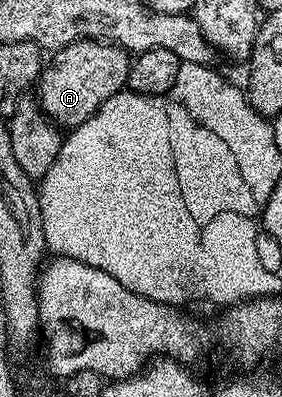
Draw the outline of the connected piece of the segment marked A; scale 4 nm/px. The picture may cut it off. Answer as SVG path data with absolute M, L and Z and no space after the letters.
M76 40L70 46L57 48L45 63L38 81L38 101L45 115L64 130L77 128L90 118L114 94L128 83L130 53L106 40Z

